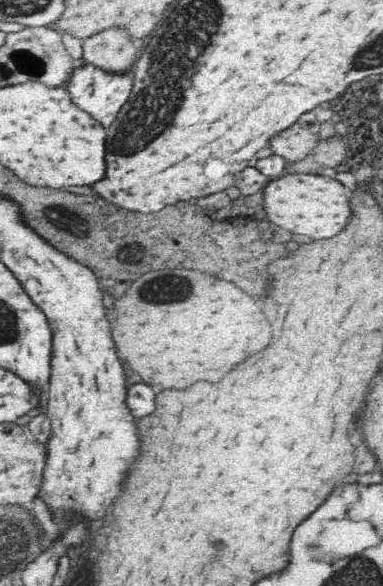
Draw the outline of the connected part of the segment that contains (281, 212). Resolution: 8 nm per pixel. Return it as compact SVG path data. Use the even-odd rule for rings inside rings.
M292 174L284 176L267 188L264 207L273 222L279 226L297 232L299 236L309 236L313 240L321 238L333 238L339 232L345 230L349 224L353 210L351 210L351 198L349 190L327 176L315 176L315 174Z

